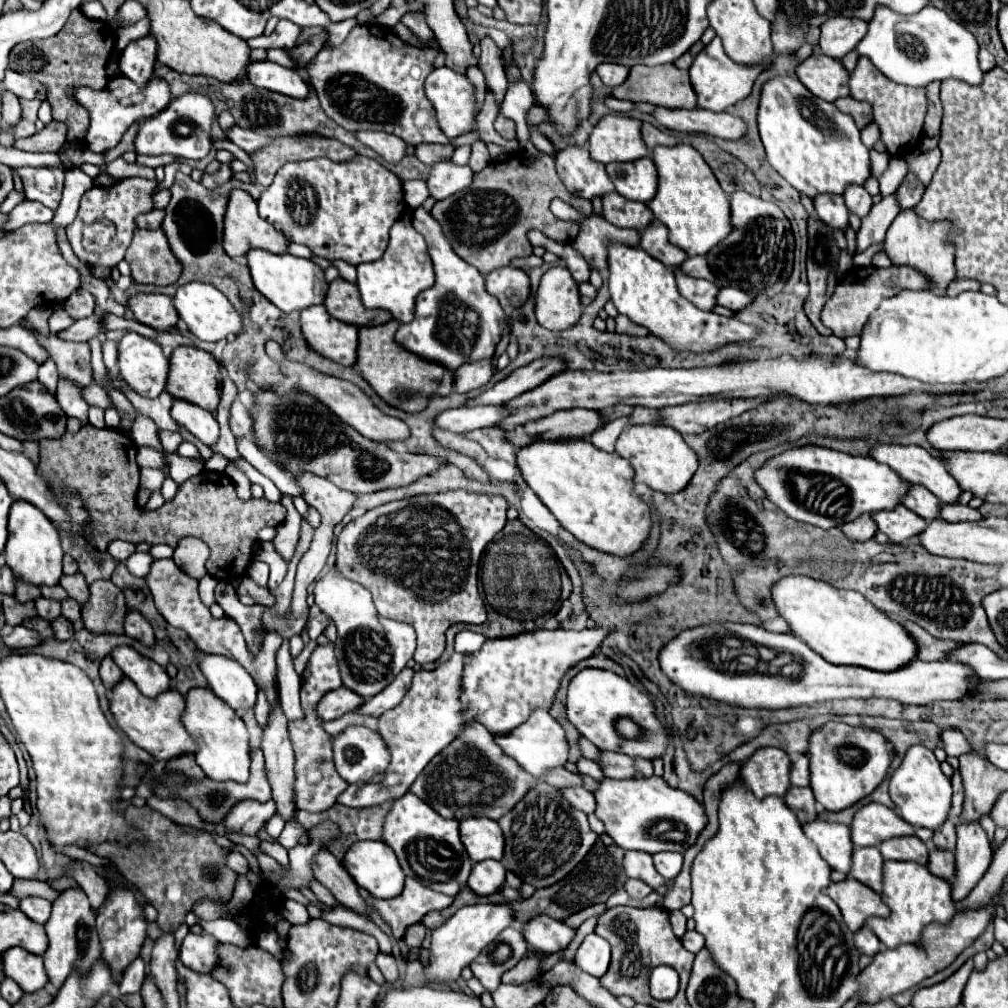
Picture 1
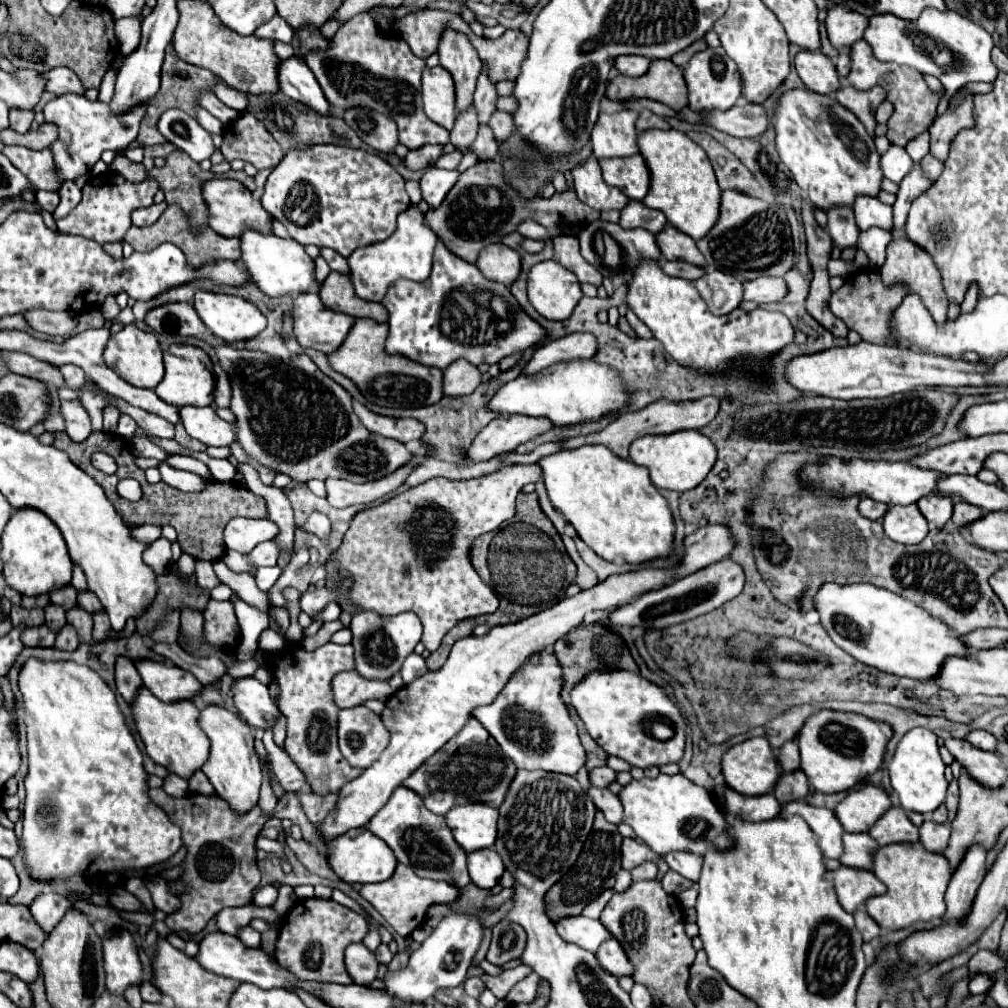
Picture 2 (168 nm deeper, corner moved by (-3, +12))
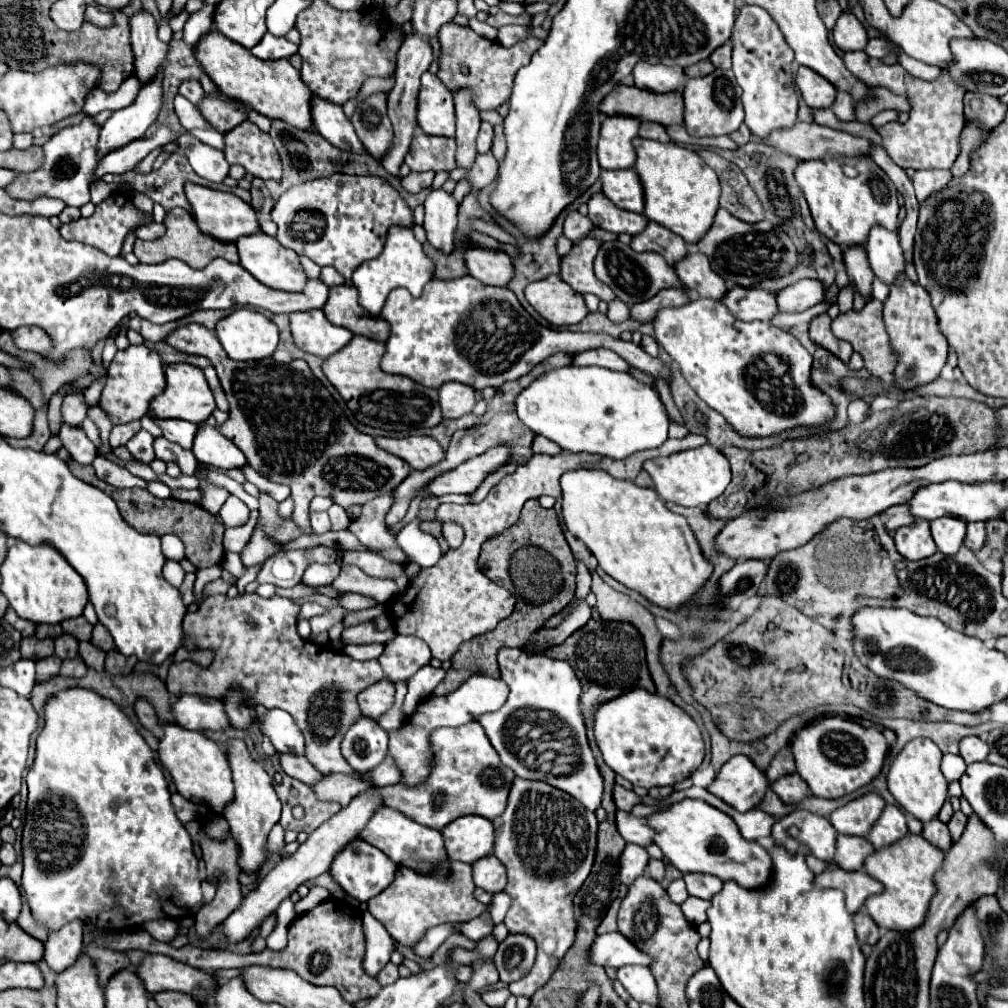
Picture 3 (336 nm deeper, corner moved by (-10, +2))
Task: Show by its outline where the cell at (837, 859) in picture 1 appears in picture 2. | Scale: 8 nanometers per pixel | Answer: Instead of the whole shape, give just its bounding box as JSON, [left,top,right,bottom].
[779,801,843,859]

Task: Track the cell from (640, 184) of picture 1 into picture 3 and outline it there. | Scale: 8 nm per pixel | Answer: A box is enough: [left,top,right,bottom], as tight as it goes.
[602,169,644,213]

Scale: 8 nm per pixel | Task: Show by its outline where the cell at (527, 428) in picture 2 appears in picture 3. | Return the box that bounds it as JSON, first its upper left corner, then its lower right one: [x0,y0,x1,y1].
[428,443,512,495]

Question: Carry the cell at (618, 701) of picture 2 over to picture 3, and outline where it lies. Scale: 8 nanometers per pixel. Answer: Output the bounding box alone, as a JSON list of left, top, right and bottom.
[594,689,704,789]

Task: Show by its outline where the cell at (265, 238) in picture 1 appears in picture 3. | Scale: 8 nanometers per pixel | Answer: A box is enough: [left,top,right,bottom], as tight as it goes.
[186,183,260,243]

